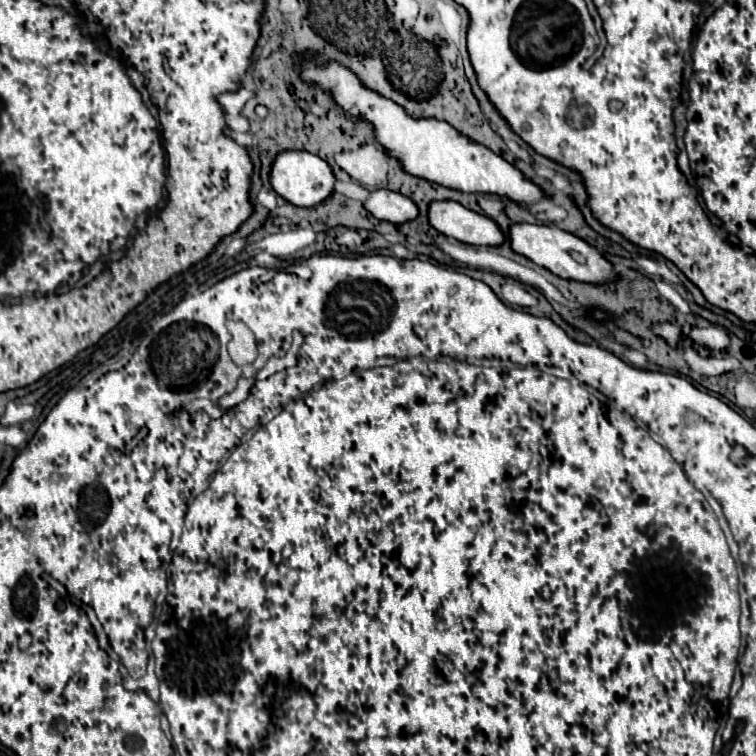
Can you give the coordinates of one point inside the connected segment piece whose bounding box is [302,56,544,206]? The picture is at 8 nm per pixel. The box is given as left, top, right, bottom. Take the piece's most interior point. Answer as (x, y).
(428, 148)

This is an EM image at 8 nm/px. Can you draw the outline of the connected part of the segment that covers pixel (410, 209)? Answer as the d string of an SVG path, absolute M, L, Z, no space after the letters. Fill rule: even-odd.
M392 190L372 192L372 196L364 202L364 208L378 220L392 224L404 224L418 216L418 206L410 198Z

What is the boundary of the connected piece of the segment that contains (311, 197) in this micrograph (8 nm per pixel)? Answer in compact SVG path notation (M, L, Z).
M290 150L290 152L280 152L276 156L276 160L272 164L272 172L270 172L270 184L290 204L302 206L302 208L314 208L334 194L336 176L334 176L330 164L324 162L322 158L318 158L316 154Z

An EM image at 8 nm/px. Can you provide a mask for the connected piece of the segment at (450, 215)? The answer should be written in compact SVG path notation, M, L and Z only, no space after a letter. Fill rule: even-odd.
M432 202L430 204L430 224L448 238L456 238L464 244L474 246L502 246L504 234L500 226L458 202Z

